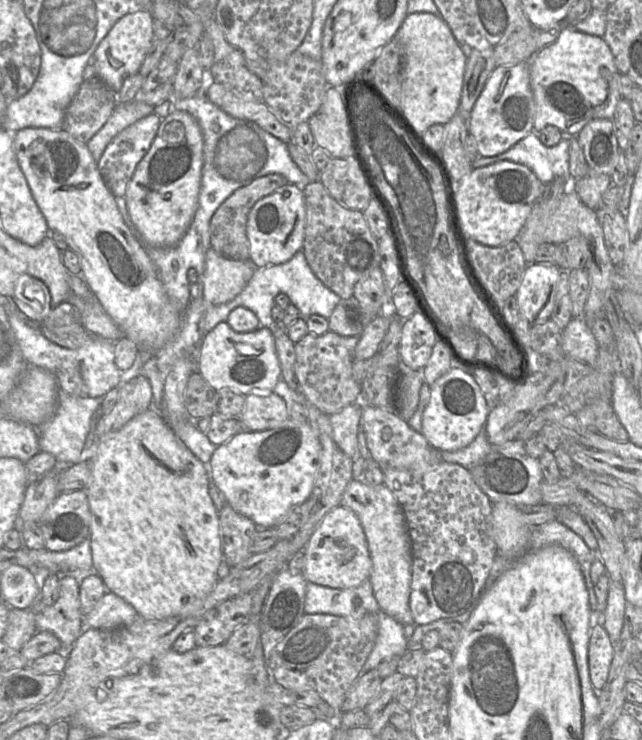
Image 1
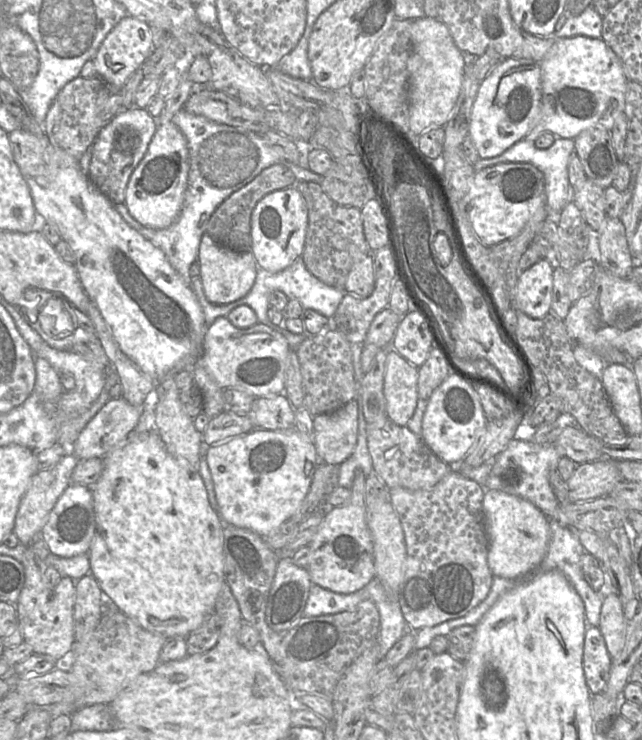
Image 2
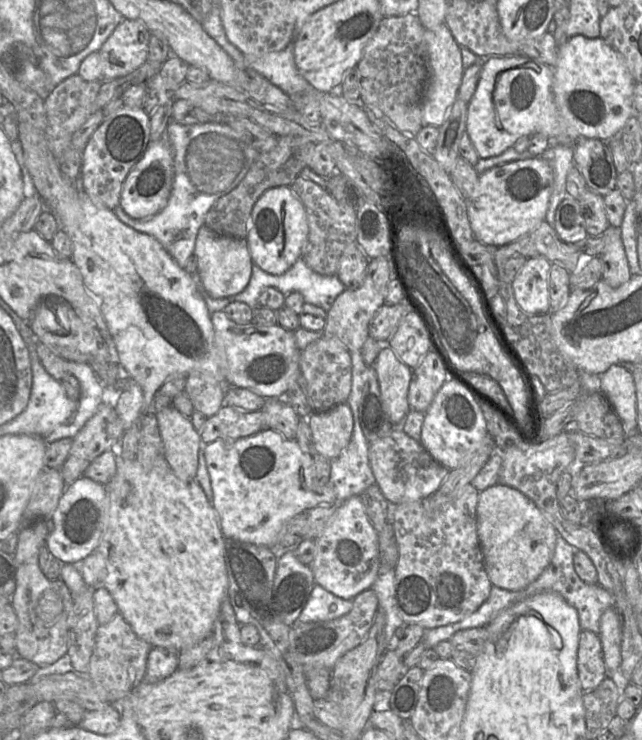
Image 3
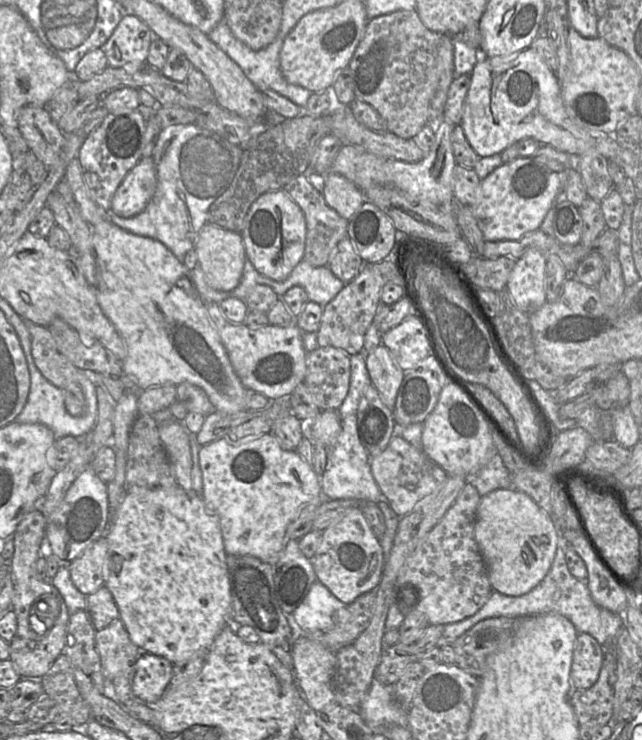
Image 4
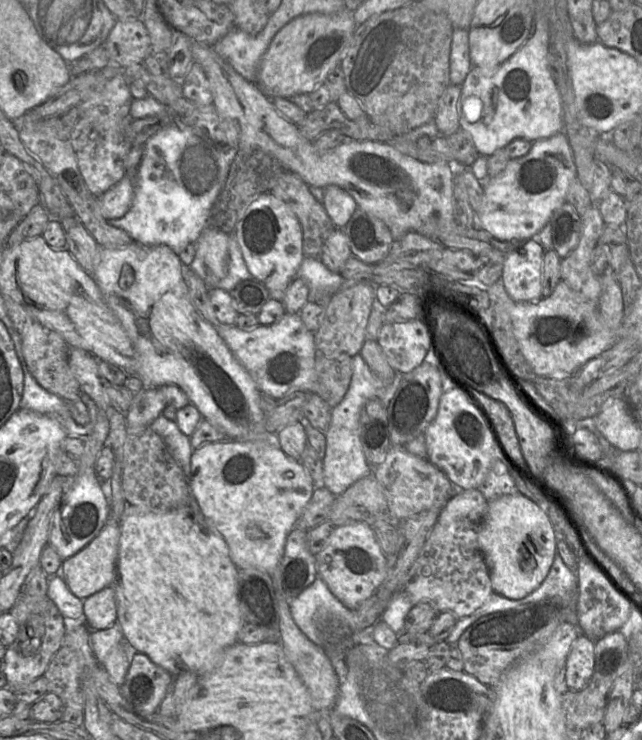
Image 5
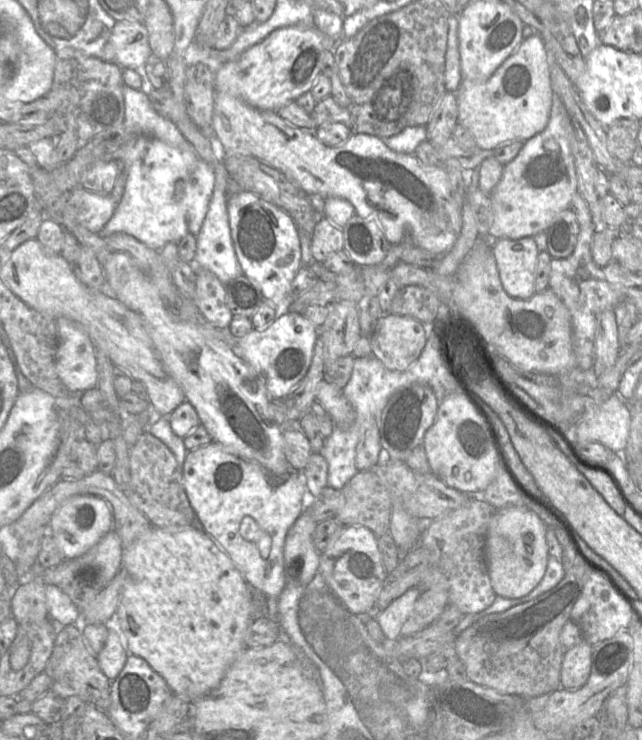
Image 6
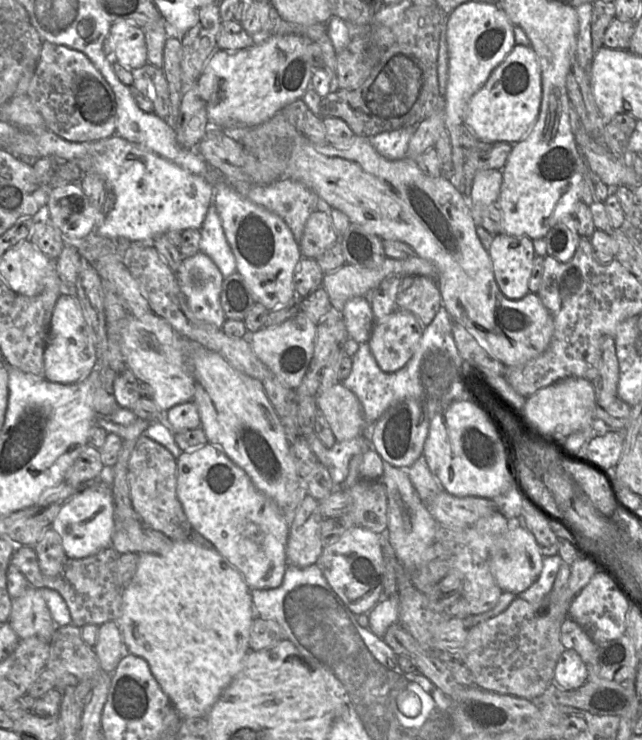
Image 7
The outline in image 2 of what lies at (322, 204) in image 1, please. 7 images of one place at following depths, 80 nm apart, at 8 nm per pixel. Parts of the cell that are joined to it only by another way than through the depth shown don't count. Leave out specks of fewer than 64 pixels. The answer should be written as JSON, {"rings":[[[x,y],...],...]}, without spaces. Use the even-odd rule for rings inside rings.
{"rings":[[[296,182],[308,210],[308,227],[301,257],[308,271],[328,286],[345,288],[353,265],[372,253],[364,236],[361,209],[333,201],[316,182]]]}

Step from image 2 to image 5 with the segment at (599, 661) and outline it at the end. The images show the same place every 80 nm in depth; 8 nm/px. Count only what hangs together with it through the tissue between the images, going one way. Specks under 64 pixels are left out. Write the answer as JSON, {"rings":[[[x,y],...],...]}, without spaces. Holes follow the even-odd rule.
{"rings":[[[580,633],[566,658],[565,682],[568,689],[579,691],[590,682],[594,672],[595,641]]]}

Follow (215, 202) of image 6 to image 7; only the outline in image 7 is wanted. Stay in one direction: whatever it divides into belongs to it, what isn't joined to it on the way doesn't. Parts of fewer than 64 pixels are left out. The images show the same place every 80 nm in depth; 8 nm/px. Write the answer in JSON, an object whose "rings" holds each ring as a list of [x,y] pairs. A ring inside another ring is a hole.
{"rings":[[[211,204],[202,227],[199,251],[207,255],[223,277],[236,272],[236,260],[226,239],[216,207]]]}

